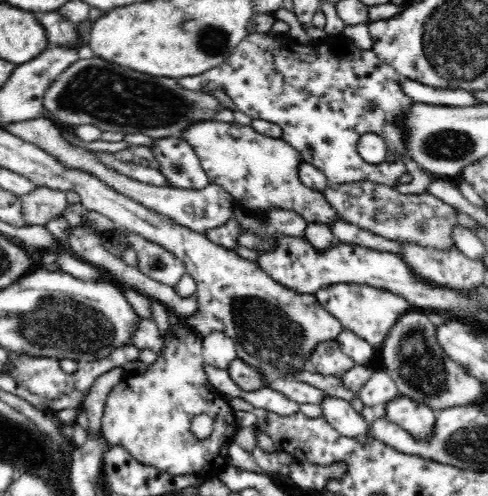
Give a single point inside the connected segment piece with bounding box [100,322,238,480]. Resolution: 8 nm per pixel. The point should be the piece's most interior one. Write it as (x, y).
(149, 415)

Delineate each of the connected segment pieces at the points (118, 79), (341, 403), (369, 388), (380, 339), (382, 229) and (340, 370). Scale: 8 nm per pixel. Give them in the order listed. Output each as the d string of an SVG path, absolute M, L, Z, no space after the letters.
M100 58L76 60L47 88L43 99L46 116L61 127L94 125L123 134L144 134L155 139L181 138L191 124L214 120L222 105L210 94L188 92L172 78L146 76Z
M327 395L326 400L324 400L324 402L320 402L320 407L322 407L323 417L342 436L347 436L348 438L353 438L354 440L359 440L360 442L364 442L364 440L370 436L366 420L364 420L362 414L356 411L347 400L340 400L340 398L334 398Z
M381 367L377 368L370 380L358 390L357 396L366 406L378 406L378 404L388 404L396 396L401 394L394 379Z
M331 284L320 287L314 295L334 318L340 320L342 326L366 340L378 353L383 348L383 342L386 340L390 329L396 324L400 316L414 310L414 306L403 296L366 284Z
M370 181L331 186L322 193L342 220L384 238L399 238L399 242L419 244L438 250L455 246L452 230L459 225L456 208L433 194L423 192L405 195L395 188Z
M335 339L316 344L314 352L304 360L304 370L336 378L342 378L354 365L354 359L344 354Z

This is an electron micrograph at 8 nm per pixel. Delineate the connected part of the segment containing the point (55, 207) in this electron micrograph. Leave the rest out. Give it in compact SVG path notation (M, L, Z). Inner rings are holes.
M46 186L36 187L21 198L24 219L31 225L46 225L52 218L60 217L68 208L66 193Z

